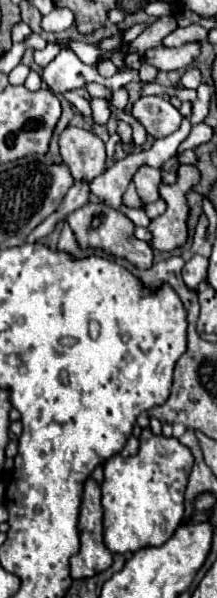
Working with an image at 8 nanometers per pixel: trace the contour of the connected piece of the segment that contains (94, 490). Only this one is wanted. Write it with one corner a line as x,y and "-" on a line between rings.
89,478
85,482
85,494
79,514
79,536
81,548
71,558
71,578
91,578
113,564
113,556
103,544
103,508
101,508
101,488

